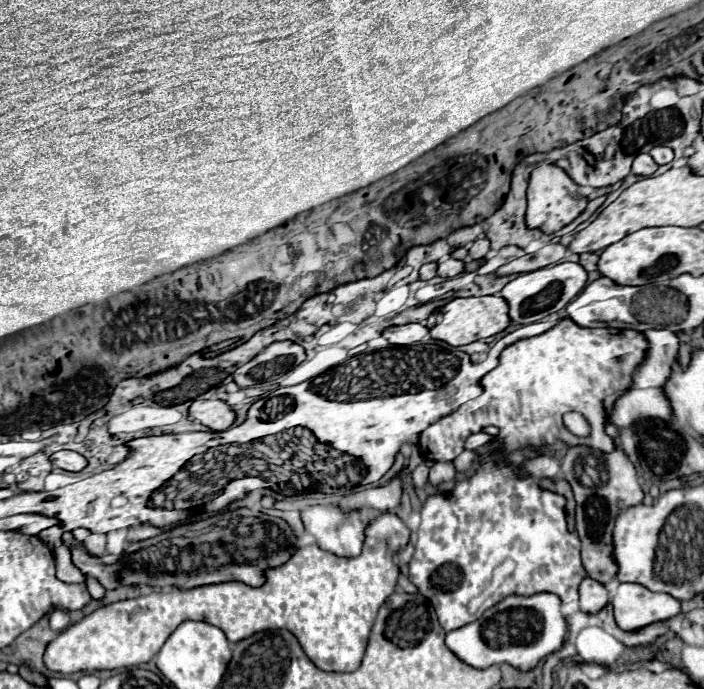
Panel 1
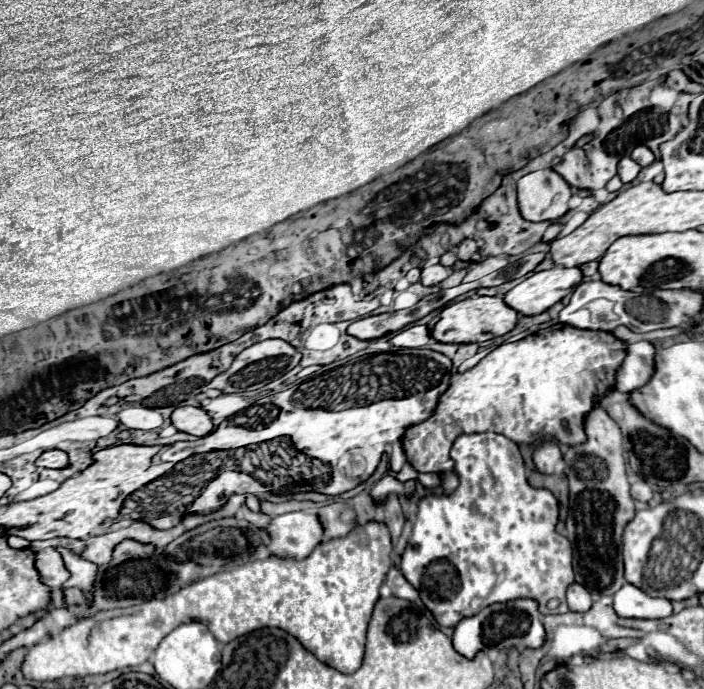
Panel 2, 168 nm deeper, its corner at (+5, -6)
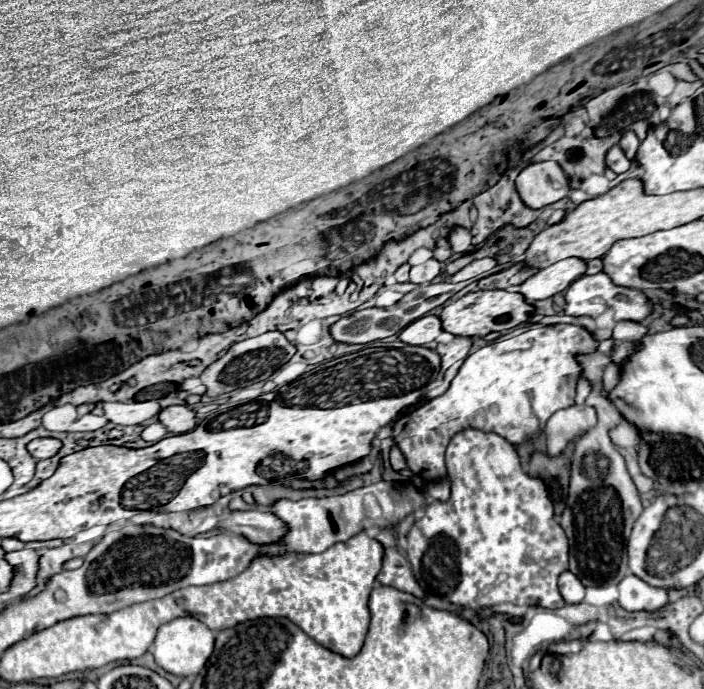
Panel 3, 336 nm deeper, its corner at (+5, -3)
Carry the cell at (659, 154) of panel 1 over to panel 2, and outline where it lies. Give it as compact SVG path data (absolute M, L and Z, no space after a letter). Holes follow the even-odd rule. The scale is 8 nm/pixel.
M643 145L635 147L635 149L633 149L633 153L631 153L631 157L633 157L641 167L647 167L647 165L651 165L651 163L655 161L653 151L651 151L649 147L643 147Z

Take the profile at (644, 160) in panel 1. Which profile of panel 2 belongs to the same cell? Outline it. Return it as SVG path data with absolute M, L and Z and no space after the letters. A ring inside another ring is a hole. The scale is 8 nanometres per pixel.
M623 157L619 161L619 177L623 183L631 183L639 175L639 171L641 171L641 165L631 157Z

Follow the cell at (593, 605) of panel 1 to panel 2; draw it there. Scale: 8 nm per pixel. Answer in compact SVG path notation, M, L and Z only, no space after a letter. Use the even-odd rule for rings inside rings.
M573 583L569 589L567 589L567 603L569 603L569 609L571 611L589 611L591 605L593 605L593 599L591 599L591 593L579 585L579 583Z

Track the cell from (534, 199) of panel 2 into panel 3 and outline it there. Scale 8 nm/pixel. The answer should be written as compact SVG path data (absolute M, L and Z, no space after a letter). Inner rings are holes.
M557 162L529 164L515 180L521 200L529 208L543 208L569 194L569 180Z

